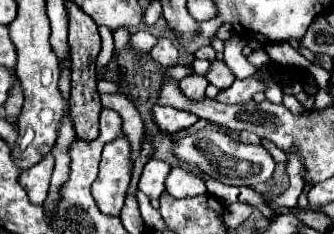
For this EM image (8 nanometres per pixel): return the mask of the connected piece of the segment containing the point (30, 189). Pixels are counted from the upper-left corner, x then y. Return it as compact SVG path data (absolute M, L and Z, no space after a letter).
M47 154L38 164L23 171L19 176L18 181L26 190L32 204L42 205L44 203L53 167L54 158L51 154Z

